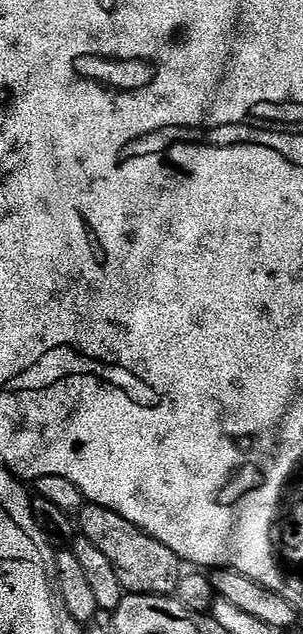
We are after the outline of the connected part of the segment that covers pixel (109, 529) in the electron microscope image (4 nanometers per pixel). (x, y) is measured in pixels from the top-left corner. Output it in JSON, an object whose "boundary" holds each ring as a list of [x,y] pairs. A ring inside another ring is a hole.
{"boundary":[[[87,503],[77,516],[77,527],[82,538],[93,541],[105,557],[117,569],[124,592],[132,595],[170,595],[174,596],[181,578],[181,560],[161,541],[135,527],[116,511],[96,503]]]}

